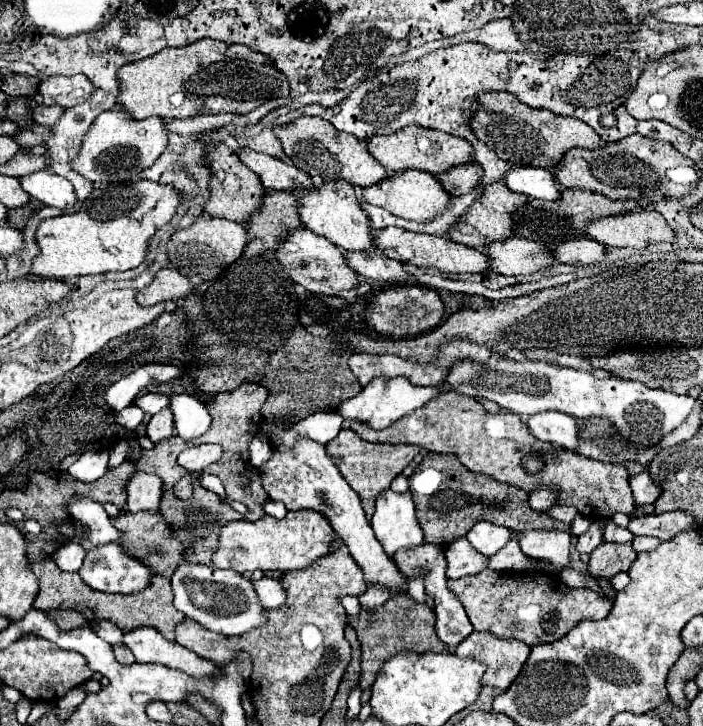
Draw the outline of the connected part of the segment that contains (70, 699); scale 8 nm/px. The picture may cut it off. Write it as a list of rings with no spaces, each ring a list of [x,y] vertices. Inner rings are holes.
[[[79,686],[79,688],[75,688],[75,690],[69,690],[69,694],[65,694],[63,698],[59,698],[57,708],[67,708],[67,710],[73,710],[73,708],[77,708],[77,706],[79,706],[85,698],[87,698],[85,686]]]

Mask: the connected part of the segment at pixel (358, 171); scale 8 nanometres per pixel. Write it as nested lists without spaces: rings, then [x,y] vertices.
[[[301,116],[287,126],[275,126],[275,134],[283,142],[283,150],[293,160],[293,164],[303,172],[311,174],[317,184],[347,180],[355,188],[367,188],[389,178],[387,170],[369,154],[369,150],[355,136],[333,130],[333,124],[325,122],[323,118]]]

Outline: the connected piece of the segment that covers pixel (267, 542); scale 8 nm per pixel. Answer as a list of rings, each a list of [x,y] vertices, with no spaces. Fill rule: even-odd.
[[[315,510],[287,512],[285,518],[277,520],[273,516],[263,516],[255,522],[229,522],[219,536],[219,548],[213,554],[215,568],[229,568],[239,574],[249,574],[253,570],[301,570],[333,552],[337,546],[337,534],[329,520]]]

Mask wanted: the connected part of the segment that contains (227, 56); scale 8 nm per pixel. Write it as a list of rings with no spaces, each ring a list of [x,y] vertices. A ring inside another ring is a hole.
[[[197,40],[183,48],[165,48],[159,54],[149,56],[145,60],[125,64],[119,70],[119,78],[121,78],[119,104],[125,106],[125,110],[137,120],[151,116],[161,116],[167,120],[187,118],[199,112],[249,114],[267,100],[279,98],[281,94],[283,98],[287,98],[291,92],[289,80],[273,66],[273,60],[267,54],[253,52],[243,44],[227,44],[219,40]],[[177,92],[203,98],[209,106],[205,110],[195,110],[195,106],[189,102],[175,106],[171,102],[171,96]]]

